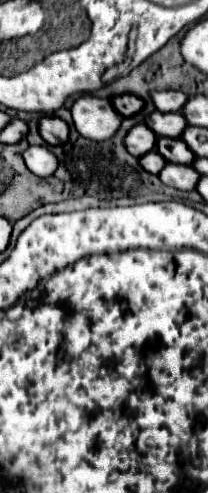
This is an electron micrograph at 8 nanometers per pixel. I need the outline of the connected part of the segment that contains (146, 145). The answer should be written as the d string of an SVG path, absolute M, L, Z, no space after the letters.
M134 125L124 137L124 147L134 157L142 157L144 153L152 151L154 145L156 145L156 135L146 125Z

